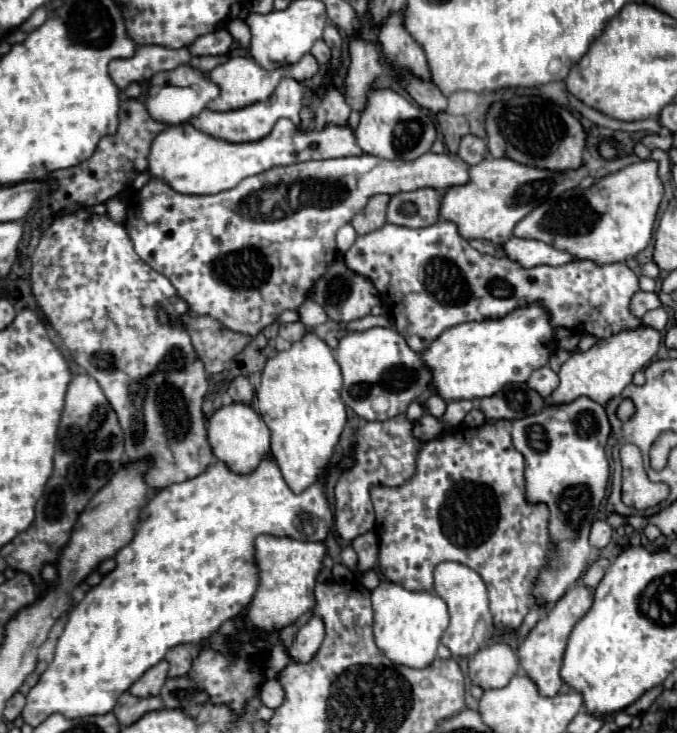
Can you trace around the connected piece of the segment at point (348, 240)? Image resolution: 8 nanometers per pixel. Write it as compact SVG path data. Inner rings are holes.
M343 225L343 227L339 229L339 233L337 233L337 251L339 251L339 253L345 253L345 251L355 243L357 237L359 237L359 235L357 235L357 231L355 231L351 225Z

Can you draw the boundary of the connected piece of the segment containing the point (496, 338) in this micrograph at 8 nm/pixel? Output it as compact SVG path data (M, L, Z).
M531 303L525 307L513 309L501 319L481 319L481 321L469 321L469 323L449 327L429 345L429 349L421 357L425 365L433 369L433 385L445 401L477 399L477 397L483 399L501 391L507 383L527 381L535 369L547 365L551 355L549 345L553 343L553 337L555 337L555 329L551 327L547 309L539 303Z

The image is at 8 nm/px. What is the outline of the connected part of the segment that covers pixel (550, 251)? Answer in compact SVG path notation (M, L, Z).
M511 237L505 245L503 251L509 259L519 261L523 267L537 267L537 265L565 265L573 261L573 255L567 251L561 251L553 245L547 245L537 239L519 239Z

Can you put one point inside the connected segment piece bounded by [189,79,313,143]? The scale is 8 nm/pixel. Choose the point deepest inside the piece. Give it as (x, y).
(251, 123)

